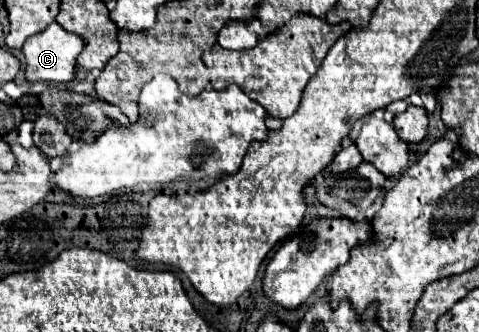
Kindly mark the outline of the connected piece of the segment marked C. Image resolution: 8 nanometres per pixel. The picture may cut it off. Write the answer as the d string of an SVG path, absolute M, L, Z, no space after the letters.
M58 23L48 25L48 29L44 29L42 33L36 33L34 37L26 39L26 45L22 47L22 53L26 57L26 81L34 83L34 81L54 81L54 83L68 83L74 79L76 71L76 57L80 55L80 51L84 49L84 41L82 37L64 31Z

